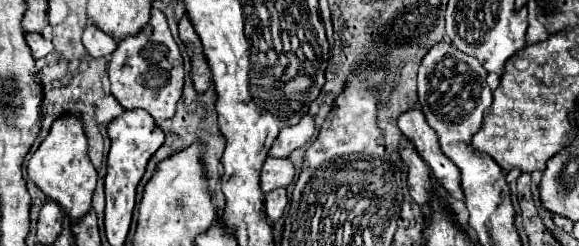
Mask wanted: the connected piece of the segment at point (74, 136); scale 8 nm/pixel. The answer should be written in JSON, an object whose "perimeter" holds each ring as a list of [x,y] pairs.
{"perimeter":[[[62,116],[52,124],[50,134],[28,162],[28,178],[48,196],[48,200],[56,202],[74,224],[92,210],[94,186],[98,180],[96,170],[86,154],[86,146],[82,120],[76,116]]]}

